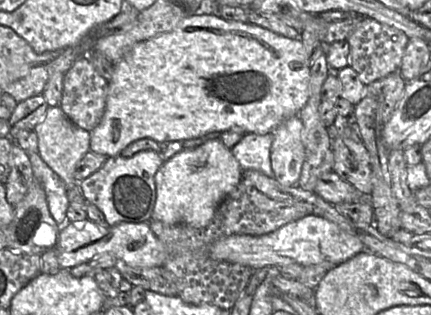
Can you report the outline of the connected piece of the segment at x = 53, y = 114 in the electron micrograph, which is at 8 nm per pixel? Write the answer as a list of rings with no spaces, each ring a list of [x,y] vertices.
[[[50,106],[34,130],[38,136],[38,153],[41,158],[63,180],[66,187],[75,184],[76,165],[90,150],[90,132],[75,125],[59,106]]]

